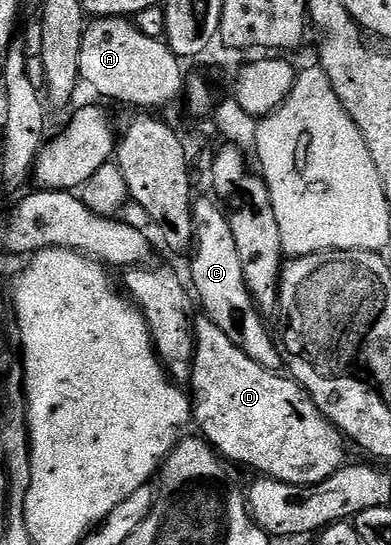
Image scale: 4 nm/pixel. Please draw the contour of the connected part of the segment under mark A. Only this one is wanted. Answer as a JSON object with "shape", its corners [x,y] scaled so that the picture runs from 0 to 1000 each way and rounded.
{"shape":[[[317,31],[238,33],[215,51],[205,141],[266,182],[330,189],[338,200],[430,196],[476,167],[476,136],[463,110],[430,88],[427,77],[373,68],[345,40]]]}

